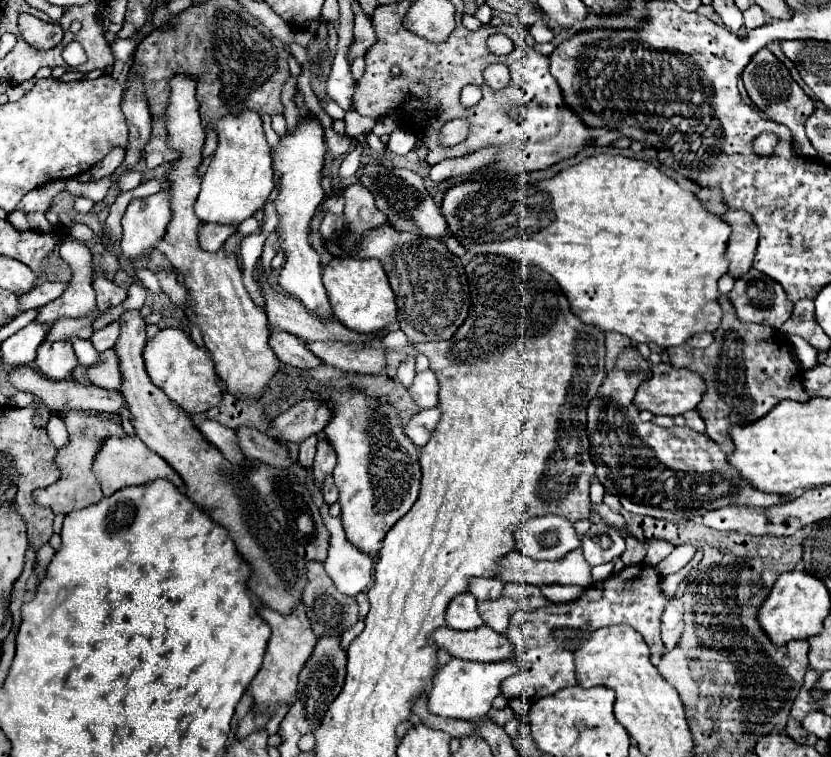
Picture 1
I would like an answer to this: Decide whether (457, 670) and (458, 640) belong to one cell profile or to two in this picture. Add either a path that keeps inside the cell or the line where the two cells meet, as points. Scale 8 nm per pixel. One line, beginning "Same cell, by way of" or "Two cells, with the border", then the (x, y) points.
Two cells, with the border (453, 658), (466, 660), (467, 662), (491, 663), (512, 658), (514, 654)

